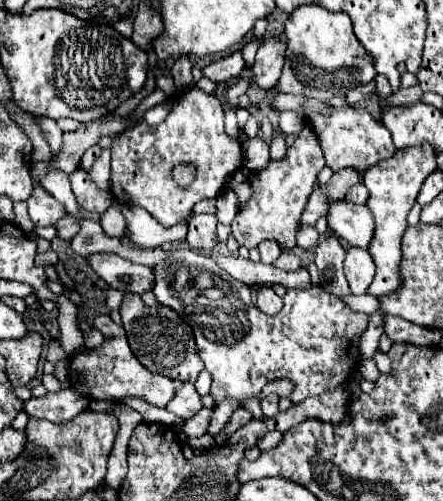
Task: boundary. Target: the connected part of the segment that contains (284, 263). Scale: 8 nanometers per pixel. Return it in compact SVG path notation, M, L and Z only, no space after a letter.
M283 251L281 257L273 265L279 267L279 269L283 269L283 271L297 271L301 267L301 261L295 255L295 251Z

